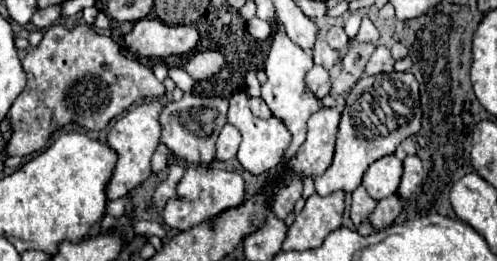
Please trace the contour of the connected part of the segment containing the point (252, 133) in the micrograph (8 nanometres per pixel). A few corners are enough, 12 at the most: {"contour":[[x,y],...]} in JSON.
{"contour":[[248,96],[230,98],[228,122],[242,134],[238,162],[270,172],[290,144],[278,118],[256,118]]}

